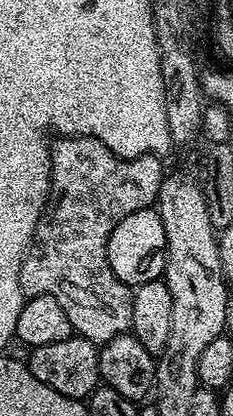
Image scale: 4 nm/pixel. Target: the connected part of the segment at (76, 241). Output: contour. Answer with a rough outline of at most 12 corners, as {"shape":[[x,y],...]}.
{"shape":[[89,135],[49,152],[49,198],[21,262],[80,338],[133,319],[107,241],[152,208],[155,155]]}

